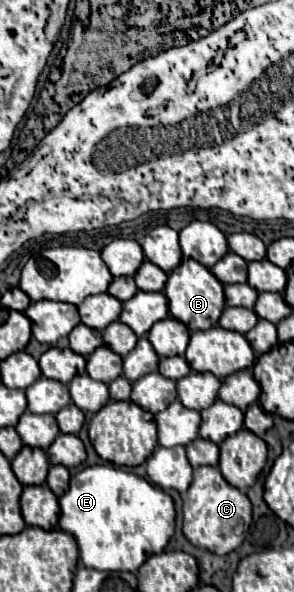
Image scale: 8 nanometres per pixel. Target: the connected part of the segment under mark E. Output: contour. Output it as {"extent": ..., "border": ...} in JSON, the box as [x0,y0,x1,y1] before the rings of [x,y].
{"extent":[60,465,174,571],"border":[[[92,465],[70,479],[68,491],[60,497],[60,529],[70,533],[80,549],[80,559],[86,567],[98,571],[136,571],[148,555],[162,553],[174,535],[174,501],[160,487],[146,479],[116,469],[112,465]]]}

